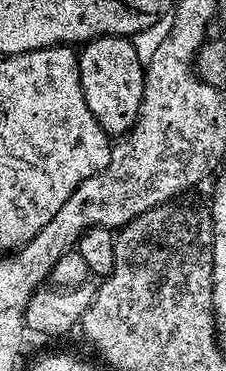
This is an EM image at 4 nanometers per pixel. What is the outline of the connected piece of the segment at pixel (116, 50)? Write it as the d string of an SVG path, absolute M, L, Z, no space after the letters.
M101 35L85 44L77 52L77 57L80 85L84 101L88 101L88 109L92 109L92 117L96 117L98 124L111 137L122 137L133 131L140 113L146 80L146 69L140 57L136 57L133 38Z

